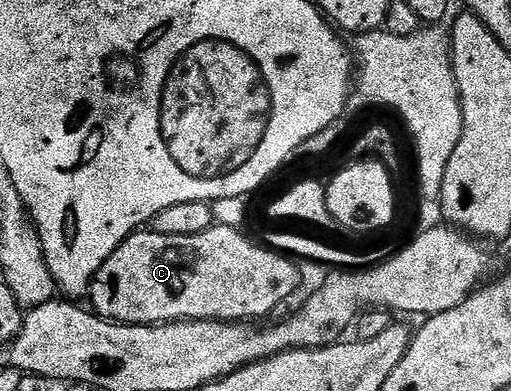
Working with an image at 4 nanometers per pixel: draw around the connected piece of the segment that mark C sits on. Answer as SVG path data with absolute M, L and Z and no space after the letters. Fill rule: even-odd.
M213 225L208 231L200 231L200 235L184 235L183 237L173 237L172 235L160 235L153 231L135 231L119 249L111 255L100 267L100 271L94 277L94 282L90 284L88 294L89 304L93 312L100 317L105 317L112 321L117 321L124 325L160 325L167 321L240 321L243 323L253 322L255 319L266 319L270 312L277 307L281 301L286 301L290 296L295 296L299 292L295 286L294 269L278 257L272 257L269 253L262 253L262 250L255 248L256 243L251 241L245 232L239 231L232 226Z

